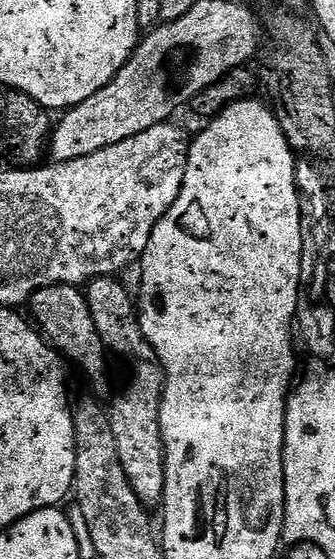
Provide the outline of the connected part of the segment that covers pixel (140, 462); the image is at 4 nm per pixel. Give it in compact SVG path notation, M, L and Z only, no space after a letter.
M101 276L85 285L84 291L88 310L92 310L92 322L96 322L96 330L100 330L100 338L107 349L114 352L126 363L126 377L122 380L122 389L114 396L114 401L108 404L108 415L112 426L112 435L116 437L116 451L120 454L120 466L124 466L124 474L140 502L147 510L159 507L164 498L166 485L166 449L162 446L162 431L160 430L160 406L162 405L162 390L166 387L166 370L158 360L156 350L144 338L144 330L138 321L138 305L135 297L121 284L121 279L113 276Z

